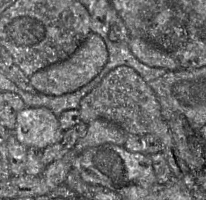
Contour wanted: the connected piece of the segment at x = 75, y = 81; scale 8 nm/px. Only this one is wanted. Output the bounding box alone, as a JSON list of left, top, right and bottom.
[29,31,107,96]

